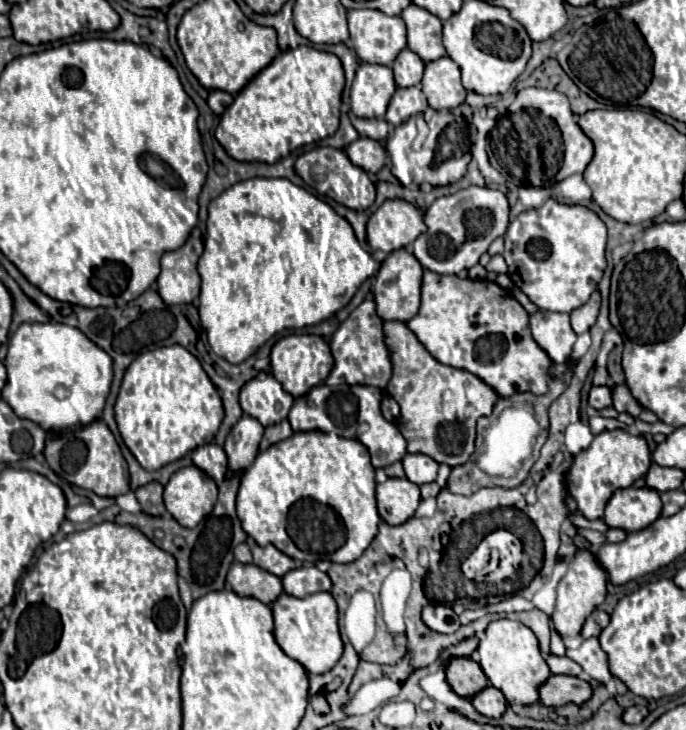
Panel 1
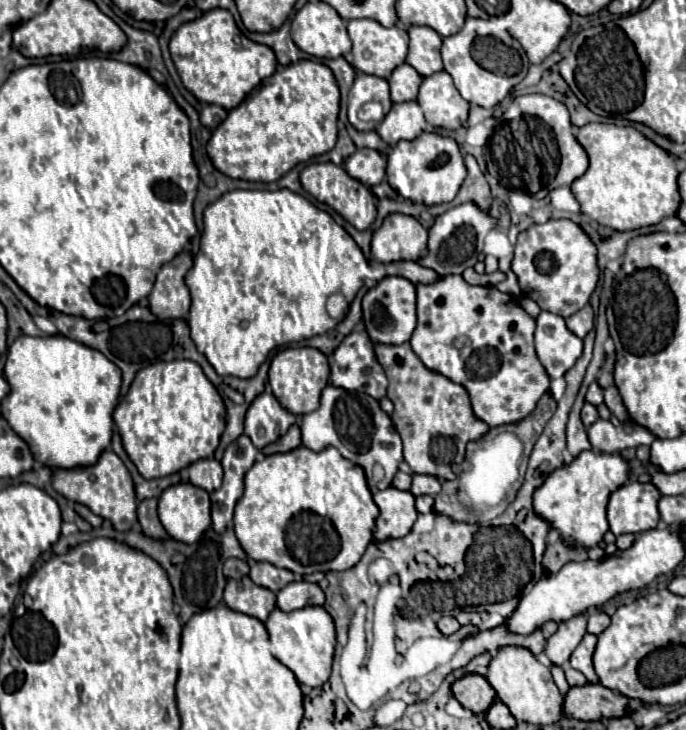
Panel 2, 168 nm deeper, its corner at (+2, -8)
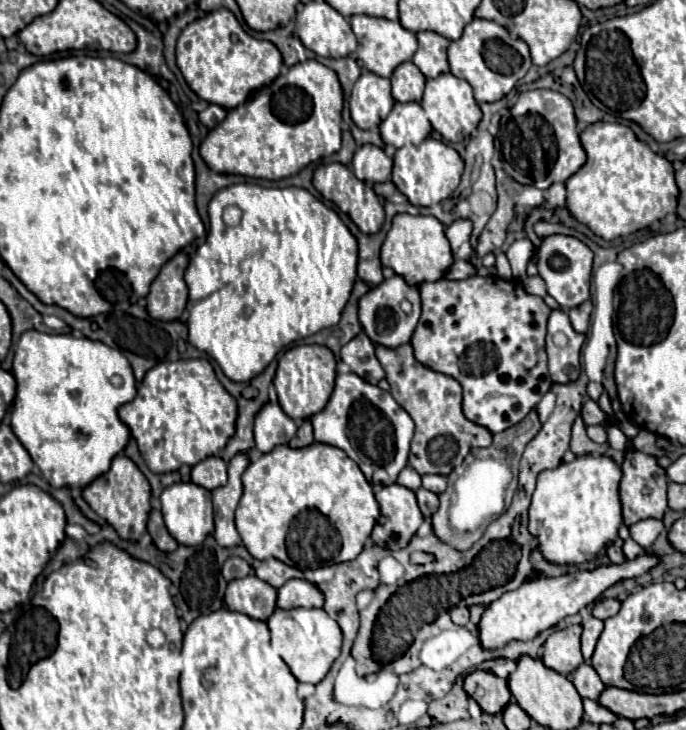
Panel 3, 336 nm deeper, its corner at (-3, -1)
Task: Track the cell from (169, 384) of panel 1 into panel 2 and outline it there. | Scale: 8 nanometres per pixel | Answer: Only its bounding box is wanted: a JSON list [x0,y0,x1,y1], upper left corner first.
[114,360,226,480]

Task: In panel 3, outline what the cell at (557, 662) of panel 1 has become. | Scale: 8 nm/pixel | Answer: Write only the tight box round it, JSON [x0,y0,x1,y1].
[571,663,605,699]

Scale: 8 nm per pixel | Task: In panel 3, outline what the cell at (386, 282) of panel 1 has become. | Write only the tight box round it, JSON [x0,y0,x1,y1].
[359,275,421,347]

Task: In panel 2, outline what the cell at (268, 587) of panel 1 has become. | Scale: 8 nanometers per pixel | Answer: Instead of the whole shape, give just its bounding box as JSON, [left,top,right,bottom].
[224,576,276,622]

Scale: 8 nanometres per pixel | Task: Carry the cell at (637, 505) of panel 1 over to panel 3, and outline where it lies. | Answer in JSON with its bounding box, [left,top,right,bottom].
[619,451,667,527]

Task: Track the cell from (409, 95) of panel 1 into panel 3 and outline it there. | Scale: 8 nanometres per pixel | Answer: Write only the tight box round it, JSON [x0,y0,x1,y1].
[381,103,431,147]

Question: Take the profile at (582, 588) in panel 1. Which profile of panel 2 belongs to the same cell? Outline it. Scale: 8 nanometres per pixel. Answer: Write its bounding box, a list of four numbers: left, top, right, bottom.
[544,616,586,666]

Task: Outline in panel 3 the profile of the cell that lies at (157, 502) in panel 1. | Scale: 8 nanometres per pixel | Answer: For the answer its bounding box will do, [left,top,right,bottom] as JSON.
[147,507,177,551]

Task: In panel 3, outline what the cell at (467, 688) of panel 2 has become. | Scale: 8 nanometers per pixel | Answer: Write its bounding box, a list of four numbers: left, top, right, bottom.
[463,671,511,713]

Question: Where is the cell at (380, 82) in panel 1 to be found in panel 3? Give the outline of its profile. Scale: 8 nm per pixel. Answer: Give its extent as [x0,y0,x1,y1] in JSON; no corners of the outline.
[349,69,393,131]

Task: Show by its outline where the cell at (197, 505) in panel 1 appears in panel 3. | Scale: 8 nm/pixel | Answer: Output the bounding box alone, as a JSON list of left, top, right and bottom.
[161,483,213,545]

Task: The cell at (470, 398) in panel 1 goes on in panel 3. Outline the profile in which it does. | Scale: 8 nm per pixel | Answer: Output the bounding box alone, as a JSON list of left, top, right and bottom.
[377,343,491,475]

